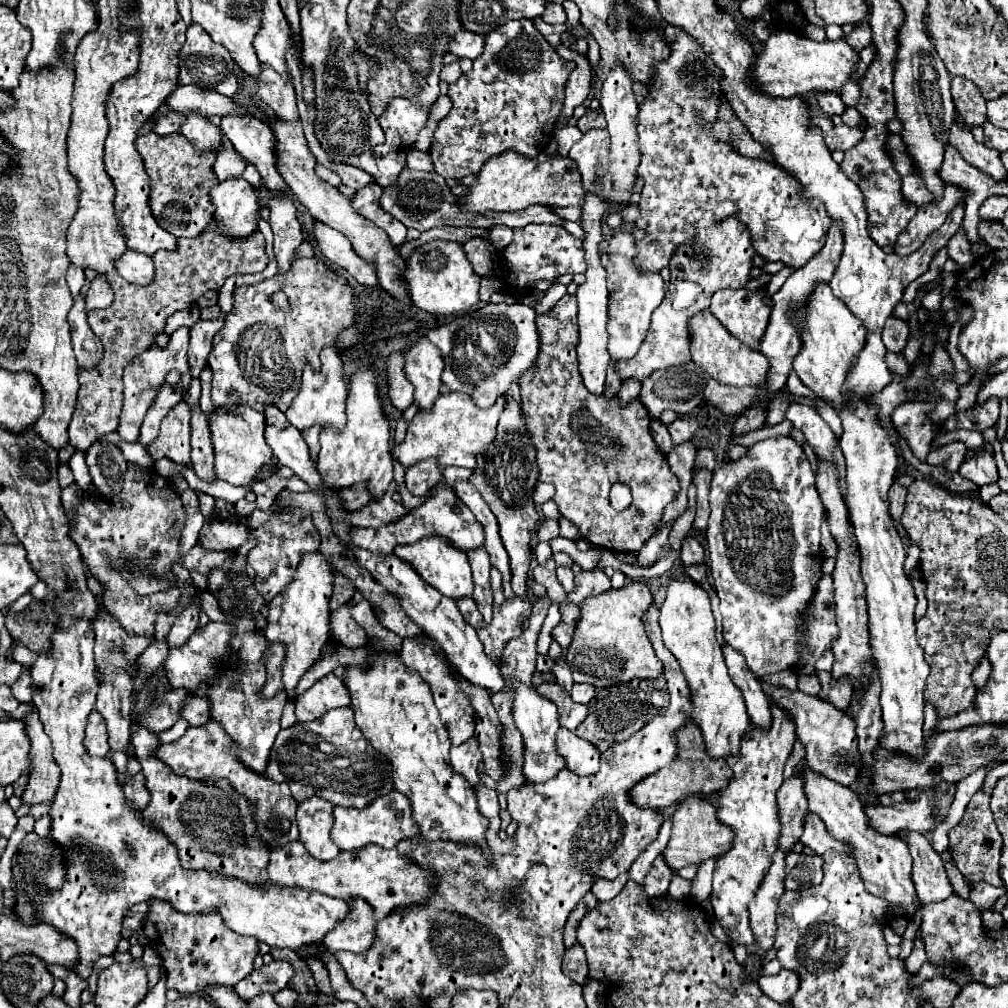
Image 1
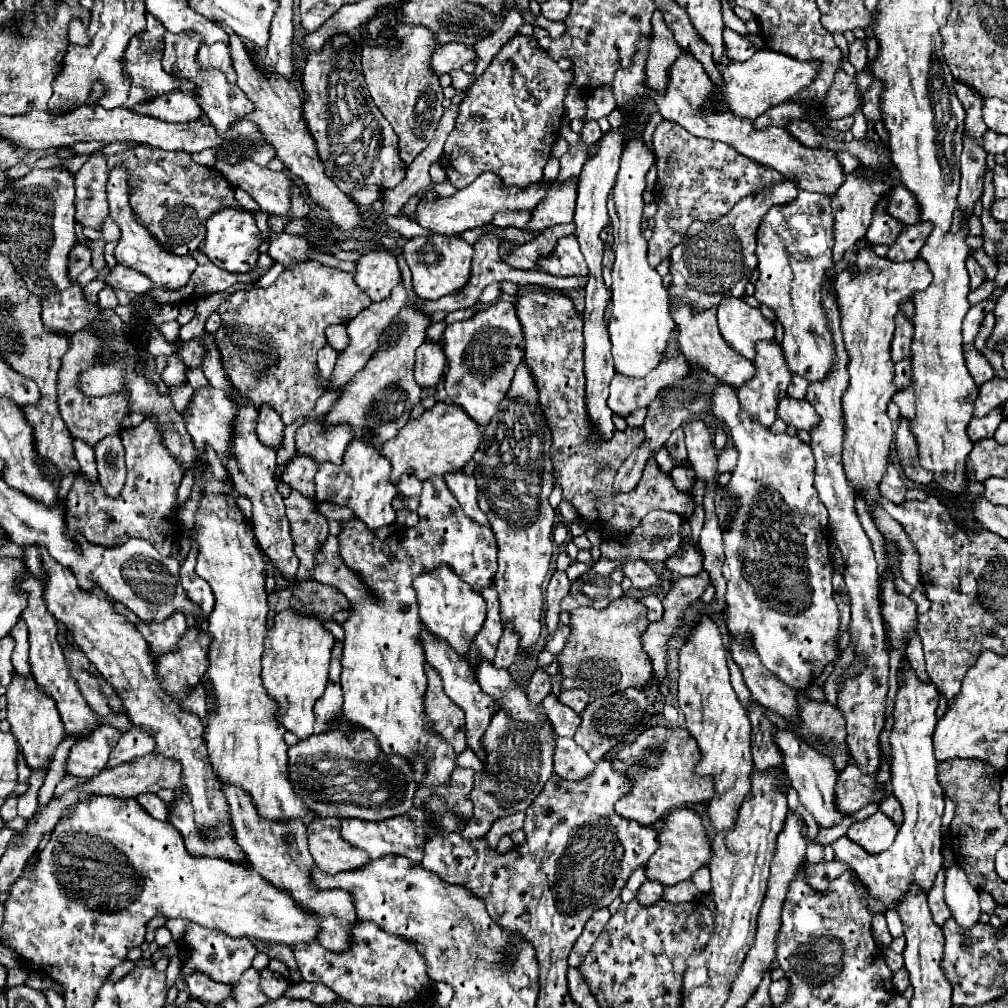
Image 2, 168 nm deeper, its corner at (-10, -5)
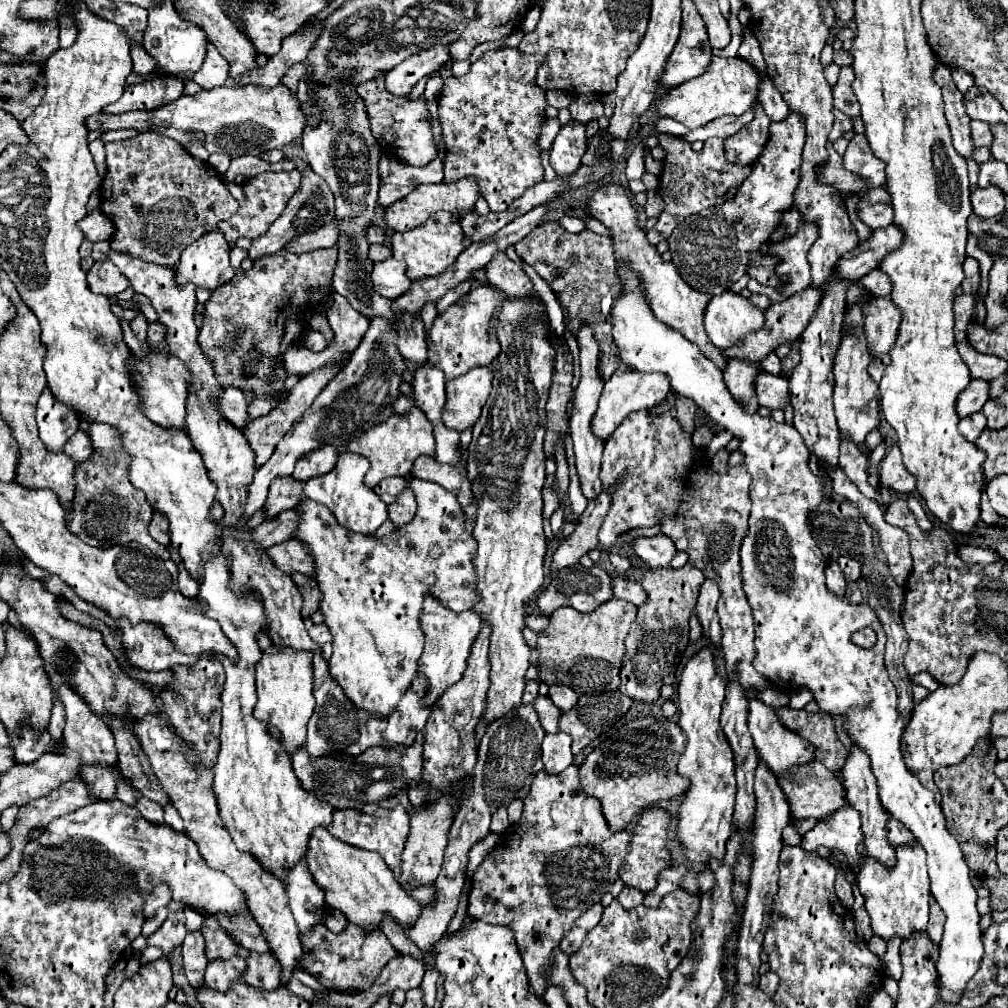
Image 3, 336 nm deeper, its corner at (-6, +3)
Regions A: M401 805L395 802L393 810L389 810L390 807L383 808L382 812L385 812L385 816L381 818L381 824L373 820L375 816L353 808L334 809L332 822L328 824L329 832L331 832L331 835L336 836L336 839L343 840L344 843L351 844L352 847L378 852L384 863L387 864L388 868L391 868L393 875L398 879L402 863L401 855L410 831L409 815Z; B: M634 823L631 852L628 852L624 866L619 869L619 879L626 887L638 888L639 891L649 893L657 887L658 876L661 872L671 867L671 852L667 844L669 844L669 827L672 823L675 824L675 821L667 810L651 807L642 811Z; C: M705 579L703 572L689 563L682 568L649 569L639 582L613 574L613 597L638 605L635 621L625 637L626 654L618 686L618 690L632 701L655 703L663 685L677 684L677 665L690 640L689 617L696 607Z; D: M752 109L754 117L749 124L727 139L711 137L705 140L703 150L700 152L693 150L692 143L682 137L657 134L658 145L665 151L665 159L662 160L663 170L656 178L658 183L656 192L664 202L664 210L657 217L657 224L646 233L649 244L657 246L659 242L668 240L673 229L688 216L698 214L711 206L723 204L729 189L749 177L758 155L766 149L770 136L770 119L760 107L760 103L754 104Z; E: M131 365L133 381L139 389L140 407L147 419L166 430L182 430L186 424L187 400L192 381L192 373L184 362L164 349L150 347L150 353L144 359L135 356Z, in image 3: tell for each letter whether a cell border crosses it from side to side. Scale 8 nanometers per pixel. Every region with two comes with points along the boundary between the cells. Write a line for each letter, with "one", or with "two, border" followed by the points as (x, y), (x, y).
A: one
B: one
C: two, border (640, 581), (647, 598), (638, 605)
D: two, border (724, 139), (724, 155), (731, 162), (750, 163), (752, 165)
E: one

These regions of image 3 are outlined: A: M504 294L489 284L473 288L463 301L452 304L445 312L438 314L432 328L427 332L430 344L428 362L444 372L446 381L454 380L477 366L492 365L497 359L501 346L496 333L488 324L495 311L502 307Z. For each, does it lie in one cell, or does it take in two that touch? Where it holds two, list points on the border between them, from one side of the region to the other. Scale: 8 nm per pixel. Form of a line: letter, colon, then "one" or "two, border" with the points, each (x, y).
A: one

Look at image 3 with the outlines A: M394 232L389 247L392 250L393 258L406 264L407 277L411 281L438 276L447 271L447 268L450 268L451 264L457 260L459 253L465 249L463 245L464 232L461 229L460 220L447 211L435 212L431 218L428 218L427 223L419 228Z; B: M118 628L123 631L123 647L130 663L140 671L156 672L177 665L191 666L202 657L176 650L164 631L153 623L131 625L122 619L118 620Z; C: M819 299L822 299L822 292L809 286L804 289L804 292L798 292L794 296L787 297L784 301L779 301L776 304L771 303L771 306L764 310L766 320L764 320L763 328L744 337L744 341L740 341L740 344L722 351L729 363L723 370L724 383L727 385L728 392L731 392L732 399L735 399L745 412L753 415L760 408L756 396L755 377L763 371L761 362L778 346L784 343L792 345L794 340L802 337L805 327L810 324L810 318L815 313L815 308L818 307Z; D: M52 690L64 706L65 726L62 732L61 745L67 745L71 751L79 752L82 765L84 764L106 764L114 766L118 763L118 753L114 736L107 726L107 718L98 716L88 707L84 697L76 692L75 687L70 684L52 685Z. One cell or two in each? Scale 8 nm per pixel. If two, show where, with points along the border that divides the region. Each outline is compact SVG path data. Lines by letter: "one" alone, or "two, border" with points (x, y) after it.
A: one
B: one
C: two, border (728, 359), (743, 358), (760, 363)
D: one

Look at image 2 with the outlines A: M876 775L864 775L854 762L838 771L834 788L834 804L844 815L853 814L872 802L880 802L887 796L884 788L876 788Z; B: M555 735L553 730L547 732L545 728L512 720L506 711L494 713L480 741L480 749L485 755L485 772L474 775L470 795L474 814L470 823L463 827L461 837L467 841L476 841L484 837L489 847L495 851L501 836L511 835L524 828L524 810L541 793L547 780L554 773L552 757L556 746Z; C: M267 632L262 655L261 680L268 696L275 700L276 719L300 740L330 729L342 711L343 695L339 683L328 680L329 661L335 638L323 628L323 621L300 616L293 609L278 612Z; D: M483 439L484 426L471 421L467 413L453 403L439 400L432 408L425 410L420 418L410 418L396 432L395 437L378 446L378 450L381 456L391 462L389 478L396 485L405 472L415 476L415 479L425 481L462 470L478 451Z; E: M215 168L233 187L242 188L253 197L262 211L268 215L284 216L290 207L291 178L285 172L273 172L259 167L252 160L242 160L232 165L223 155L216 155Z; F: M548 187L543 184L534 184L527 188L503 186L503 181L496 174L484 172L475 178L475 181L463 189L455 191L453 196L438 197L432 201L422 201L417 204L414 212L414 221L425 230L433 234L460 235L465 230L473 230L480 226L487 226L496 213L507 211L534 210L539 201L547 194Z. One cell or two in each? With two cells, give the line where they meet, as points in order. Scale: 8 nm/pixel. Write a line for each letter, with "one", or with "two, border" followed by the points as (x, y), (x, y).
A: one
B: two, border (523, 811), (517, 811), (501, 817), (489, 828), (484, 836)
C: two, border (329, 682), (313, 707), (314, 734)
D: one
E: one
F: one

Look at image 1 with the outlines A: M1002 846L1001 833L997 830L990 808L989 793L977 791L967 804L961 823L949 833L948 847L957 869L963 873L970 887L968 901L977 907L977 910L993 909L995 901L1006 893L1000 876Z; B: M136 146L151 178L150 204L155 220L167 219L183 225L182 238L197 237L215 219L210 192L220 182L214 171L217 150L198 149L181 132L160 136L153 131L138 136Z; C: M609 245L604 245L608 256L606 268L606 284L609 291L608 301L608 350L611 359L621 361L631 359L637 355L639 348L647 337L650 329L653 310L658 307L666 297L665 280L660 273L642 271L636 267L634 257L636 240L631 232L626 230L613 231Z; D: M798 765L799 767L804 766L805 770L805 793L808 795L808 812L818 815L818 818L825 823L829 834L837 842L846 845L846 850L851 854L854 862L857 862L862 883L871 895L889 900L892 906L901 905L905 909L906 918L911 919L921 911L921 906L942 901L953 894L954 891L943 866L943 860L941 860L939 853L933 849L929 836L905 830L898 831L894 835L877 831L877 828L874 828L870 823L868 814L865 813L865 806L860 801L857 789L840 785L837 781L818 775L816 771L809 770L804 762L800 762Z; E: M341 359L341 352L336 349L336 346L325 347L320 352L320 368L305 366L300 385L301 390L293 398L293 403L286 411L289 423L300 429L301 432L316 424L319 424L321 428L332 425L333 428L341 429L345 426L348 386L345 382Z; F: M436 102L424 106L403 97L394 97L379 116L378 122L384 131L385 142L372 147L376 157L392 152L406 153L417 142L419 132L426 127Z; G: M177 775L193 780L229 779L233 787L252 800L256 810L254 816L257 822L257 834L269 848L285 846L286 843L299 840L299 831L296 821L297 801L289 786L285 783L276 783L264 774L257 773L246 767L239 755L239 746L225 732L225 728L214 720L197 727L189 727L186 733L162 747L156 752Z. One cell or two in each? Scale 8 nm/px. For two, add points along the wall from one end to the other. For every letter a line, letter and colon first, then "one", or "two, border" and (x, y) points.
A: two, border (968, 882), (984, 880), (1003, 888)
B: one
C: one
D: two, border (896, 835), (907, 846), (911, 855), (911, 880), (916, 897), (921, 905)
E: one
F: one
G: one

